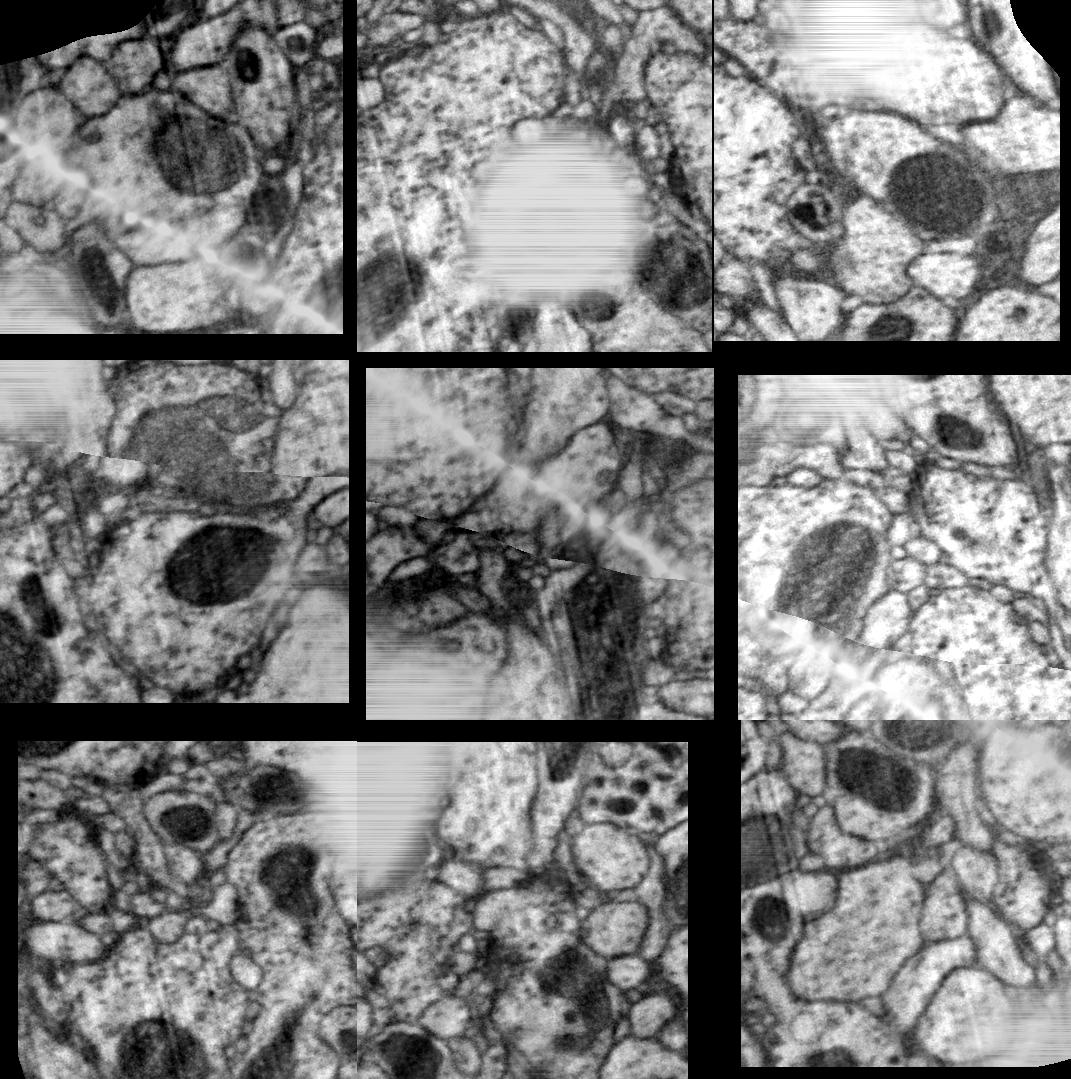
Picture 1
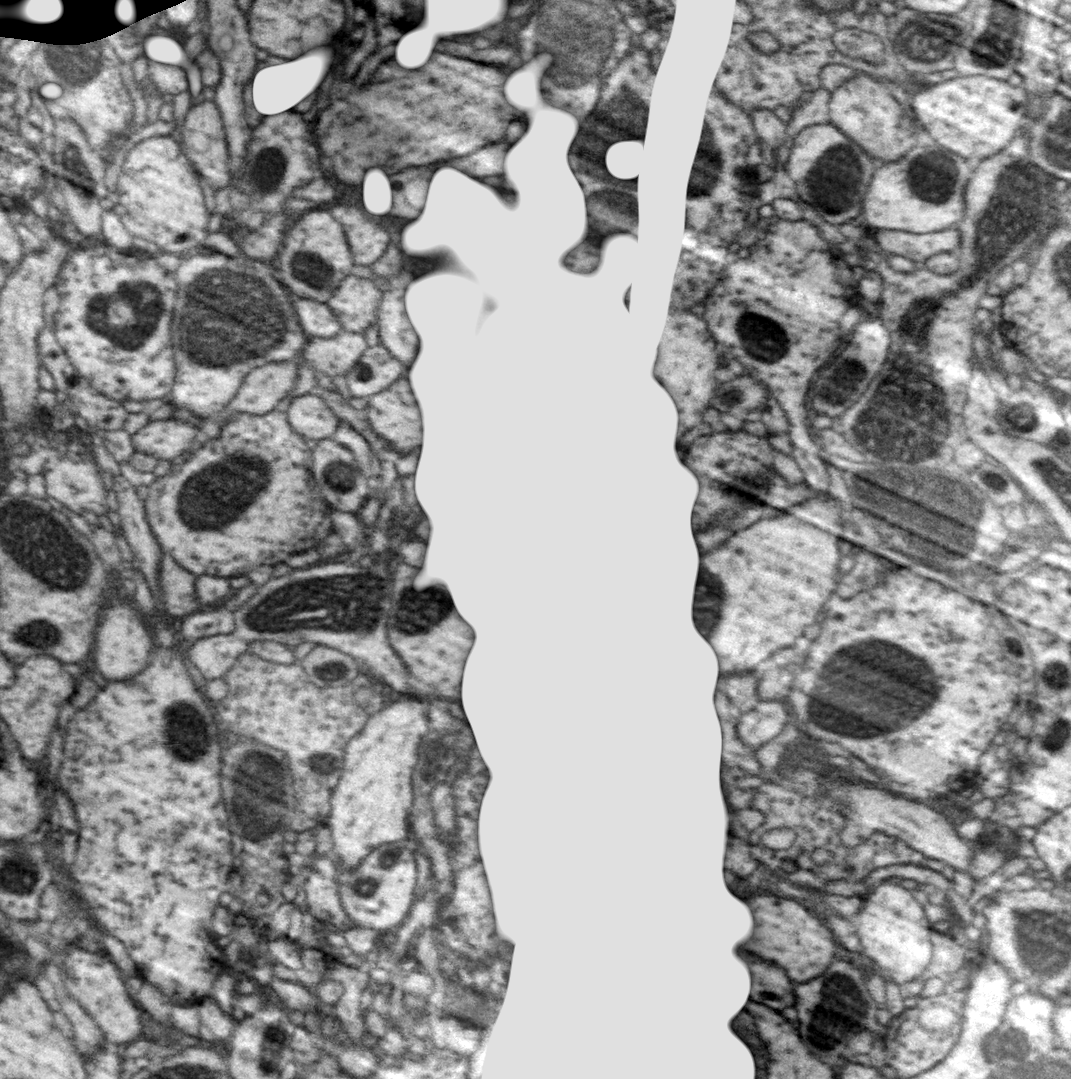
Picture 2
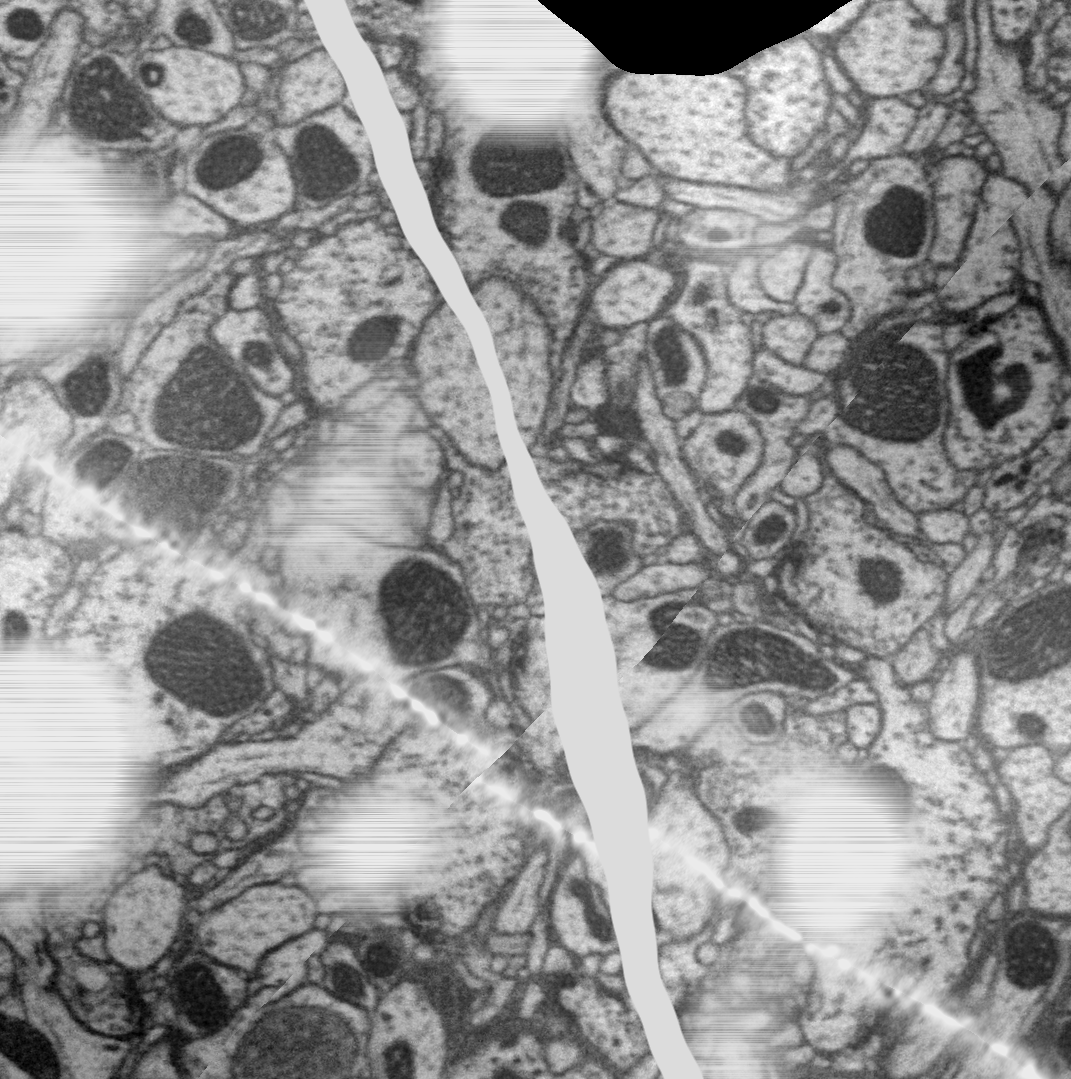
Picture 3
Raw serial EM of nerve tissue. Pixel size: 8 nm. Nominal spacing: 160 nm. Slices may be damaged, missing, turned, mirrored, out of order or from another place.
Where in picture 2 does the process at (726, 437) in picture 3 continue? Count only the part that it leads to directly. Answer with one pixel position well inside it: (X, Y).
(403, 416)

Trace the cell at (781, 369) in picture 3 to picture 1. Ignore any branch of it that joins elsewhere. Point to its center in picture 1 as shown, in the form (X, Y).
(811, 559)

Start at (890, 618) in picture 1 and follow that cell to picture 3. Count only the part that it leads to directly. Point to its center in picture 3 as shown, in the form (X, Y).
(950, 527)

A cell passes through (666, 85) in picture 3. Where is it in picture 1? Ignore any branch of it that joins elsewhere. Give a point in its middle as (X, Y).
(850, 952)

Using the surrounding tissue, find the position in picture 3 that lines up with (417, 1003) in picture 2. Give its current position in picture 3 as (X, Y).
(556, 1042)

